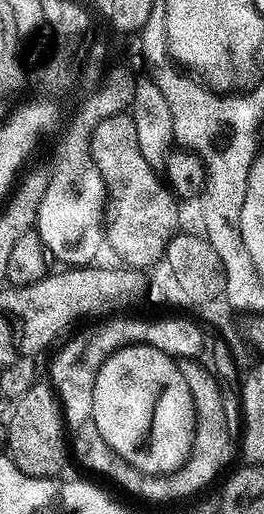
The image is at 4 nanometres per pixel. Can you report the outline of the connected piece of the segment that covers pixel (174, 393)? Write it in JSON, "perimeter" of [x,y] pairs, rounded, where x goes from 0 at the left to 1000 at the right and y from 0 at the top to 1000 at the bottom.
{"perimeter":[[[462,675],[371,720],[356,739],[348,823],[447,887],[553,922],[640,922],[712,897],[742,796],[686,706],[598,677]]]}

